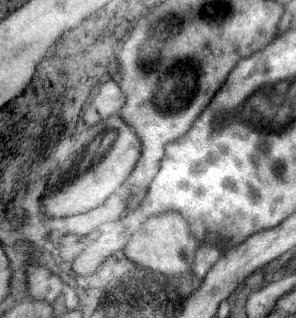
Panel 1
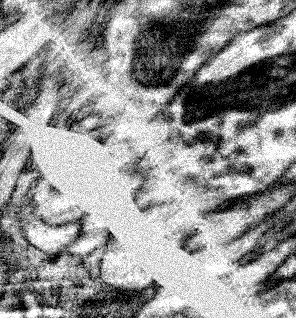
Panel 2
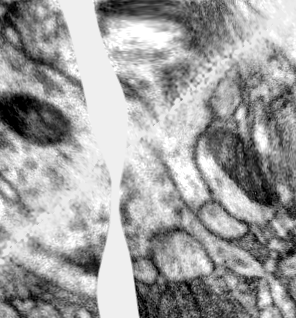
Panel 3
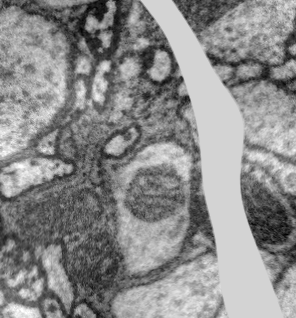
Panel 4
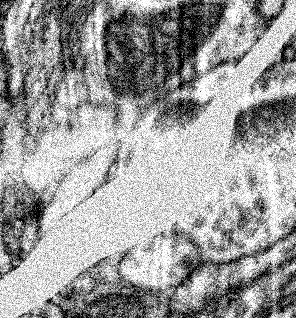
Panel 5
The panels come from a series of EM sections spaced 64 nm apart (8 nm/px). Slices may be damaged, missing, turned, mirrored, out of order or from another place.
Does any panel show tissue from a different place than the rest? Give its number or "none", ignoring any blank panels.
4

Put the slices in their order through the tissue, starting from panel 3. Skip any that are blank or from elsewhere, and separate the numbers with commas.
3, 1, 2, 5

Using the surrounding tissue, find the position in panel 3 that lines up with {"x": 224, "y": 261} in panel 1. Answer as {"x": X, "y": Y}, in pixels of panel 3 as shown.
{"x": 87, "y": 270}

